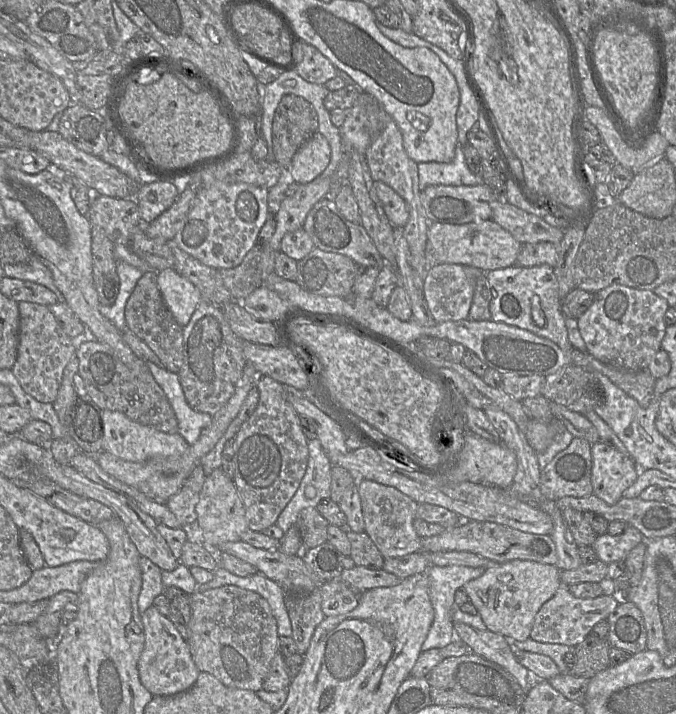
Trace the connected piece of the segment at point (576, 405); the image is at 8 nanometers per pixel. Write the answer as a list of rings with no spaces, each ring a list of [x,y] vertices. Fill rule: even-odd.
[[[568,364],[543,379],[541,395],[571,411],[586,414],[605,401],[596,370]]]

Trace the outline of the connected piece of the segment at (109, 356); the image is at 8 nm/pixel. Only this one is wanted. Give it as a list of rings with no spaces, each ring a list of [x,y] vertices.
[[[98,341],[80,344],[76,356],[79,360],[78,373],[84,381],[91,402],[100,410],[119,411],[134,422],[164,433],[178,432],[175,413],[147,366],[140,370],[131,370],[109,345]]]

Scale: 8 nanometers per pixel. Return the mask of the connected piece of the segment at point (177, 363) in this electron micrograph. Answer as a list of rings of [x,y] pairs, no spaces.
[[[145,272],[138,280],[125,307],[127,328],[143,340],[157,355],[162,367],[178,373],[184,360],[183,327],[175,320],[166,305],[157,283],[157,272]]]

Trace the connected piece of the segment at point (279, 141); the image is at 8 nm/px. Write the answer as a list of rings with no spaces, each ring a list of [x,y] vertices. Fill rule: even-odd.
[[[295,94],[284,95],[274,114],[272,147],[274,159],[289,169],[300,146],[318,131],[318,117],[312,104]]]

